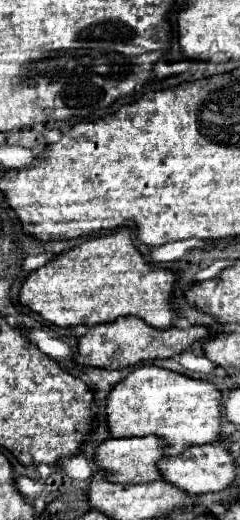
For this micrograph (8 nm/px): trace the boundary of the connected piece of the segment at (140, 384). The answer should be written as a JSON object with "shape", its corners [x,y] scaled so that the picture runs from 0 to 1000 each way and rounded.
{"shape":[[[588,704],[513,727],[446,762],[446,815],[471,842],[521,838],[621,838],[646,835],[696,850],[696,877],[746,877],[813,854],[888,854],[921,842],[921,777],[929,758],[879,731],[821,731],[721,712],[654,704]]]}

